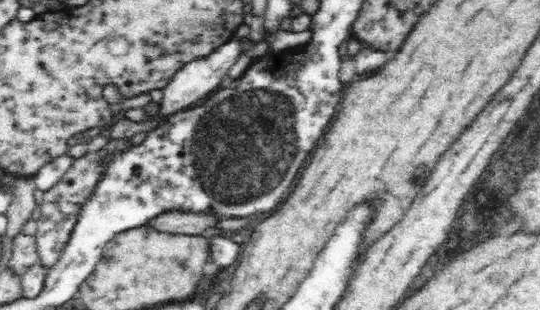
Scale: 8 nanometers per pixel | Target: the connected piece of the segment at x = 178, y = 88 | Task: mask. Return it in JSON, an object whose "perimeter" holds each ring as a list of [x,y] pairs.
{"perimeter":[[[232,39],[230,42],[226,44],[222,44],[219,46],[212,54],[203,56],[201,59],[197,59],[193,62],[188,62],[182,70],[178,70],[176,72],[176,76],[168,82],[168,85],[162,90],[163,96],[159,102],[158,110],[153,117],[145,119],[148,120],[161,120],[162,123],[167,123],[174,113],[178,111],[184,111],[188,108],[192,108],[199,102],[202,102],[204,99],[208,98],[212,93],[216,92],[221,88],[221,80],[222,78],[228,77],[228,71],[232,68],[232,65],[236,62],[238,56],[240,56],[240,42],[237,39]]]}

